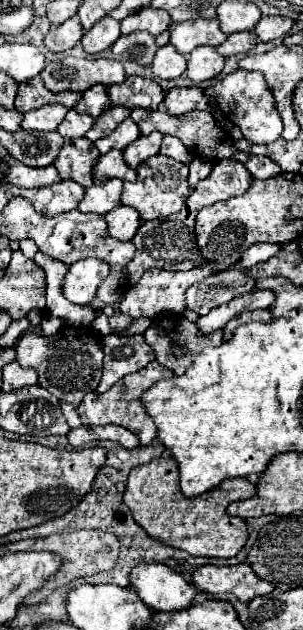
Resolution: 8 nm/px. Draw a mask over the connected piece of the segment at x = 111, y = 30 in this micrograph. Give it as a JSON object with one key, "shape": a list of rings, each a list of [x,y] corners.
{"shape":[[[104,16],[88,32],[84,32],[80,42],[86,54],[98,54],[108,50],[118,38],[120,38],[120,22],[110,16]]]}

